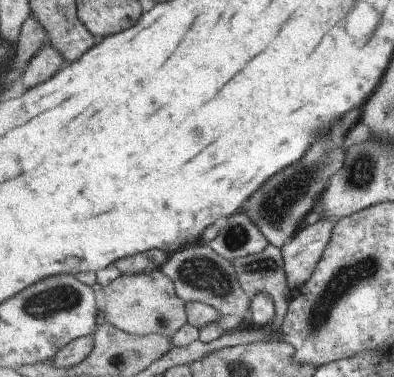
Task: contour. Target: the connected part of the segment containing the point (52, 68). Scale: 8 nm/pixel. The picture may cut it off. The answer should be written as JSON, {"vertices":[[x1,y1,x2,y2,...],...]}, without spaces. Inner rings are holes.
{"vertices":[[49,40,32,56,28,65,22,72,22,82,25,89,39,86,41,83,53,78,62,68,70,65,59,49,56,49]]}

